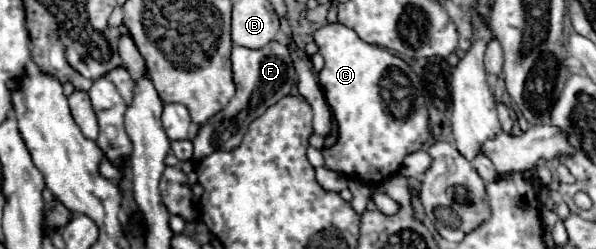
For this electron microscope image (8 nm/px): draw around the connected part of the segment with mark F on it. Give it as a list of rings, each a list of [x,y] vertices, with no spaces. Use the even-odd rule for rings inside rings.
[[[270,42],[262,50],[250,50],[242,46],[232,48],[232,78],[236,80],[236,94],[222,110],[216,114],[206,126],[200,128],[194,138],[194,158],[202,160],[216,150],[234,150],[240,146],[248,126],[252,120],[262,116],[270,106],[274,106],[280,98],[290,94],[290,86],[296,86],[296,70],[290,58],[290,52],[280,42]]]

